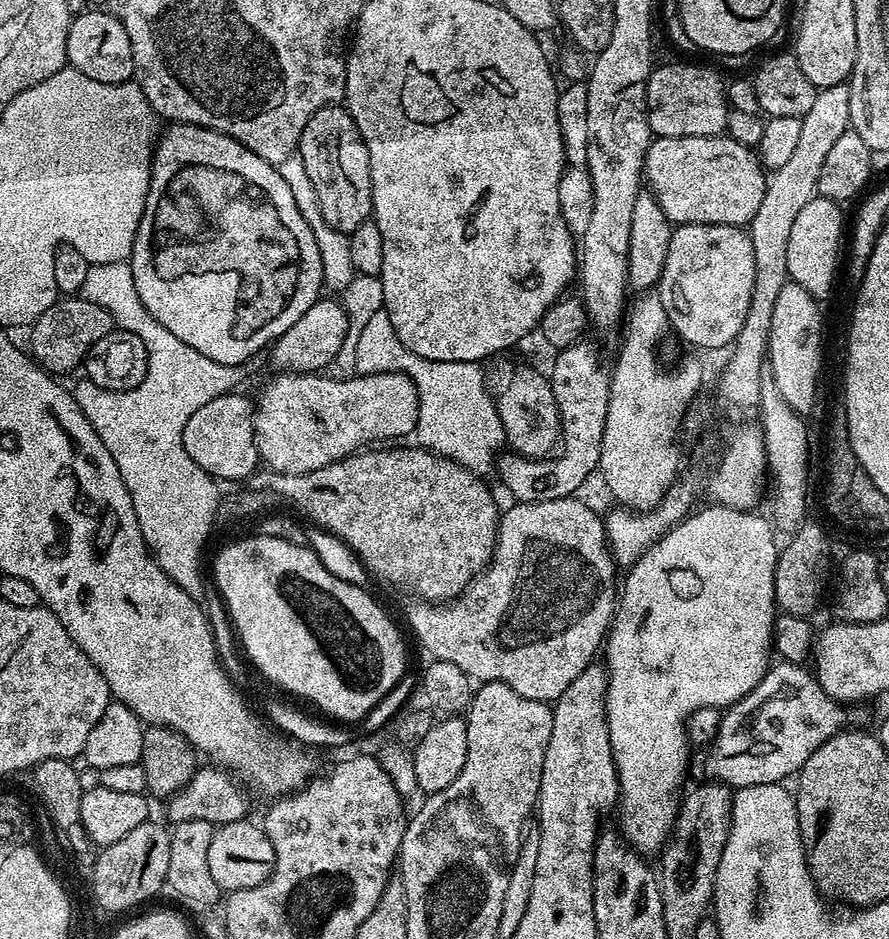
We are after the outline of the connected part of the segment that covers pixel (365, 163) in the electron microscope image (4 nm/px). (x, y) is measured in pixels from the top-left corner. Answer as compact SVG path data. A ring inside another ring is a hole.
M332 104L329 108L318 110L318 114L306 122L306 130L302 130L298 154L314 186L322 218L326 218L334 230L350 234L358 230L358 226L369 223L372 214L370 154L347 107Z

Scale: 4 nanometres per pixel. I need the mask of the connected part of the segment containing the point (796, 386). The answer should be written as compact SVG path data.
M791 282L782 286L781 292L778 294L778 299L774 302L774 315L770 318L770 336L768 338L768 355L766 361L772 366L774 380L778 386L779 393L782 394L783 401L790 406L791 410L794 410L799 414L808 414L811 410L811 406L814 404L815 392L822 384L822 378L820 378L820 367L824 364L824 316L820 313L821 305L810 295L806 290L802 290L802 286L793 284Z

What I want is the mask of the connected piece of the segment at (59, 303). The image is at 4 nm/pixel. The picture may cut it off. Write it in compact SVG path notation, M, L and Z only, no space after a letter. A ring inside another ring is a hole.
M60 298L50 306L50 310L46 310L46 314L42 314L30 325L29 332L32 333L28 336L27 347L32 359L45 372L61 374L60 372L68 372L71 368L79 369L90 346L98 342L98 338L106 338L106 334L113 331L112 316L106 310L102 310L102 306L98 306L92 300Z

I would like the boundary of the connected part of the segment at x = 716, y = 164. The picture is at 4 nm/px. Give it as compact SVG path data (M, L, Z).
M726 134L706 137L657 136L644 159L647 187L674 226L752 223L768 185L766 169L755 151Z

